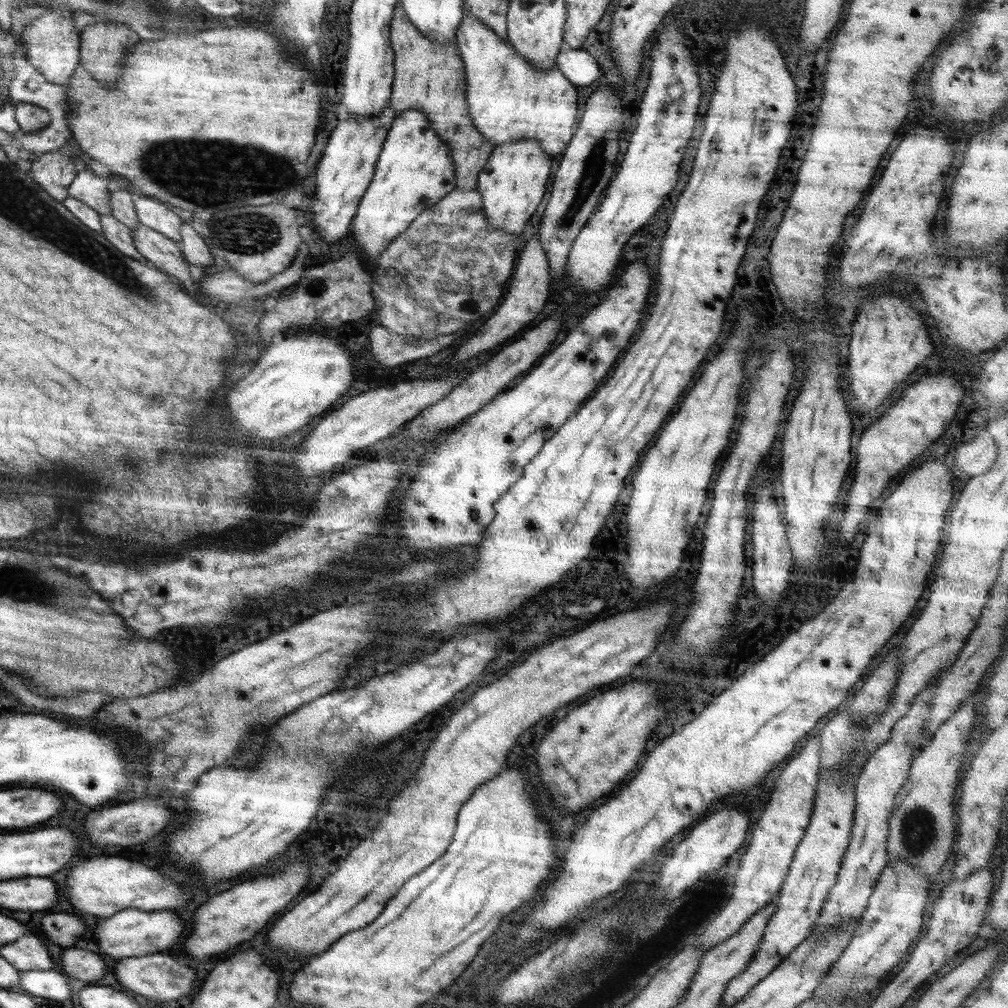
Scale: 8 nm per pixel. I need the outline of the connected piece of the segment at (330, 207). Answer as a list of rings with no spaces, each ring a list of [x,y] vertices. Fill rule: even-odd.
[[[390,102],[384,106],[380,116],[372,118],[349,118],[338,124],[326,140],[326,149],[317,166],[316,189],[312,197],[313,230],[328,244],[340,242],[351,228],[361,198],[364,196],[380,156],[380,151],[392,127],[395,115]]]

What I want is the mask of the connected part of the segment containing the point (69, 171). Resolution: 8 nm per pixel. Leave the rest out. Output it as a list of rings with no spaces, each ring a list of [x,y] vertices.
[[[54,151],[32,162],[30,174],[50,197],[62,202],[68,198],[68,190],[78,172],[70,157]]]

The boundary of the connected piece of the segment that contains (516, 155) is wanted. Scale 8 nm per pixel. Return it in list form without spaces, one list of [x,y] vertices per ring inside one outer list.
[[[531,139],[507,143],[494,147],[488,163],[478,174],[476,190],[480,193],[482,210],[490,226],[502,228],[517,237],[526,222],[543,202],[546,182],[550,178],[551,157],[539,143]]]

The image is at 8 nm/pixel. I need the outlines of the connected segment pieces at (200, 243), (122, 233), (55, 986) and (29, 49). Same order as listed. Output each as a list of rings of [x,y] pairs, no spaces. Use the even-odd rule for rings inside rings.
[[[182,222],[180,225],[181,242],[178,242],[182,248],[182,254],[188,264],[206,271],[214,269],[215,258],[206,246],[206,242],[191,225]]]
[[[111,214],[101,215],[100,224],[102,226],[102,235],[107,237],[116,248],[119,248],[124,254],[138,260],[141,264],[151,265],[150,262],[136,250],[134,240],[132,240],[132,229],[116,220]]]
[[[60,969],[22,970],[16,989],[52,1000],[69,1000],[72,994],[69,979]]]
[[[48,9],[40,17],[32,19],[30,24],[24,28],[18,41],[22,43],[22,47],[26,51],[26,54],[24,54],[26,55],[26,59],[46,77],[48,82],[65,85],[79,63],[80,32],[76,31],[74,17],[62,12],[60,9]]]

